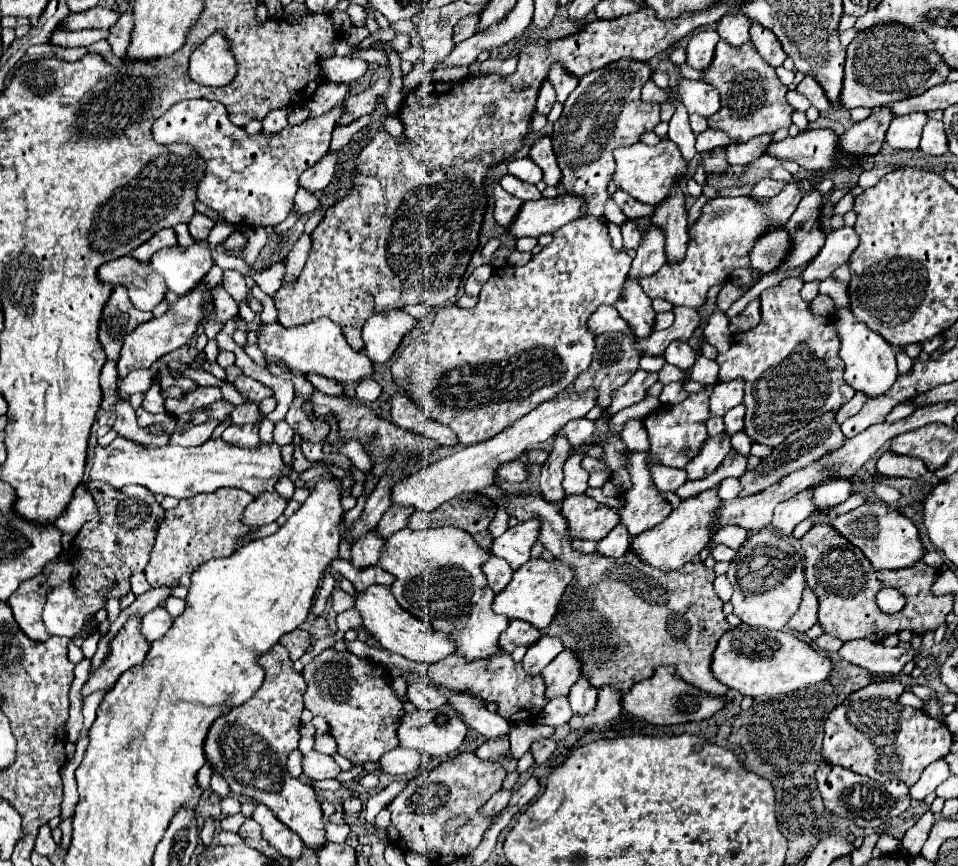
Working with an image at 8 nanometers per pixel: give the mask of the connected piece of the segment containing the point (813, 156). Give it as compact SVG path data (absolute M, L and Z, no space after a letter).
M821 128L821 130L807 130L807 132L799 132L795 138L787 136L785 140L771 144L767 148L767 154L777 156L777 158L787 158L787 160L795 160L801 168L805 170L815 170L817 174L831 174L831 172L857 172L863 170L863 158L853 156L853 154L845 154L839 148L839 136L831 130L831 128Z

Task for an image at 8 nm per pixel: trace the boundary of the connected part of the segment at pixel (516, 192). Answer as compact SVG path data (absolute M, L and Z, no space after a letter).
M507 174L507 176L501 178L501 186L503 186L509 194L513 194L513 196L517 196L517 198L521 198L521 200L539 200L539 198L541 198L541 192L537 190L535 184L523 182L523 180L519 180L519 178L511 176L511 174Z

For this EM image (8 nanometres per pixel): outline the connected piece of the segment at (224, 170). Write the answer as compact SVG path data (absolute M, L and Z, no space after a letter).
M181 100L173 104L161 118L153 124L153 138L159 144L189 144L205 162L205 176L197 184L197 198L211 210L219 212L227 222L237 226L277 226L281 224L293 208L293 198L299 186L299 176L311 168L323 154L327 154L331 144L331 134L337 126L337 120L343 116L343 106L335 106L323 116L311 116L303 124L287 126L277 134L247 134L245 128L235 126L229 120L229 114L221 102L215 100Z

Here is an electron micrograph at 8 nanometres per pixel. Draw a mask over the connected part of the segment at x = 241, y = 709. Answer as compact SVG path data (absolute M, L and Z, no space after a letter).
M275 644L269 652L259 656L259 666L265 670L263 686L237 708L229 708L209 728L205 738L205 758L213 772L225 778L229 788L253 802L265 804L287 828L297 832L307 848L317 850L325 842L323 810L313 786L291 778L287 770L287 756L297 750L301 734L303 692L307 684L295 672L287 650Z

